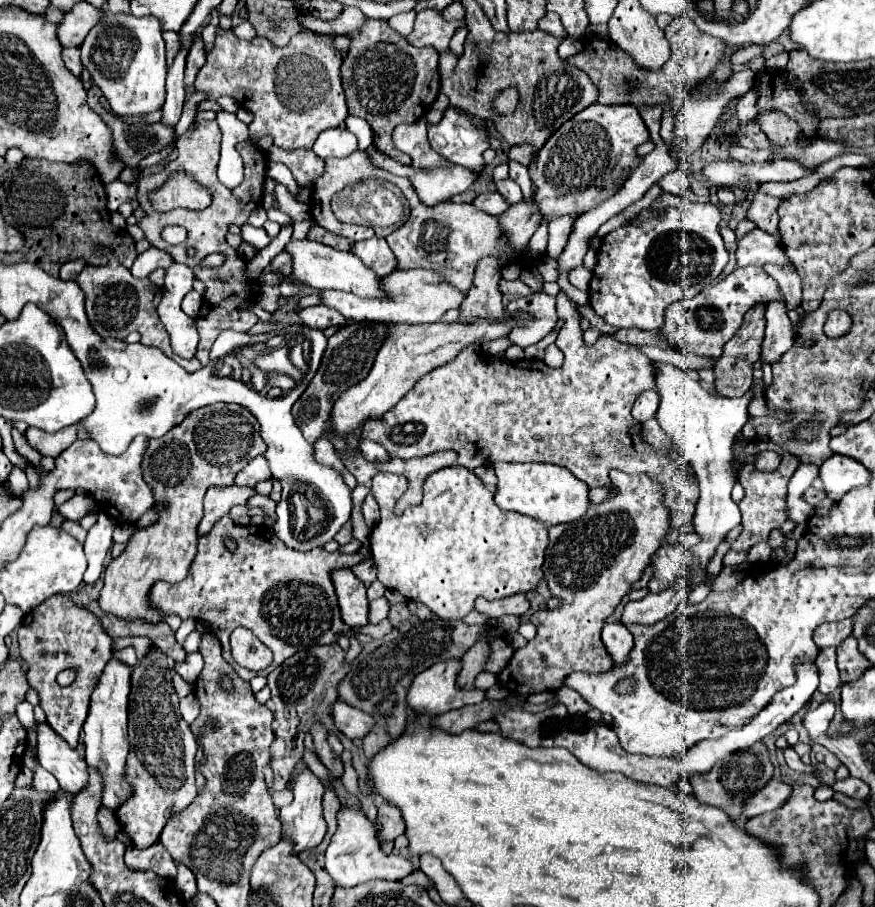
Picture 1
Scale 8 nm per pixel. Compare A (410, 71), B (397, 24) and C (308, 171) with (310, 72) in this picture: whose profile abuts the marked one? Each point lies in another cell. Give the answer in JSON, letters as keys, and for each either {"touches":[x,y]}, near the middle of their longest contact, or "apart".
{"A":{"touches":[342,86]},"B":"apart","C":{"touches":[291,149]}}

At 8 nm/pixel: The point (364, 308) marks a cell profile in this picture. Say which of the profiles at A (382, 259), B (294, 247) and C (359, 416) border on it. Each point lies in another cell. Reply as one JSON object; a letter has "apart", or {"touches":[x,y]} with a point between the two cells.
{"A":{"touches":[390,274]},"B":{"touches":[354,294]},"C":{"touches":[412,323]}}

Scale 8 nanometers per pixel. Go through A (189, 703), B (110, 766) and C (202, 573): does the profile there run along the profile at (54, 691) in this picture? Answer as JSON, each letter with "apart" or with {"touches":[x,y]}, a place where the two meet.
{"A":"apart","B":{"touches":[92,693]},"C":"apart"}

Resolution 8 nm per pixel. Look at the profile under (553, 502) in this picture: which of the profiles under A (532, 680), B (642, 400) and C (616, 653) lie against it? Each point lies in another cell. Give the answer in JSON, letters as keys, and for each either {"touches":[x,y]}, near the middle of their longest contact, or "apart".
{"A":{"touches":[570,521]},"B":"apart","C":"apart"}

